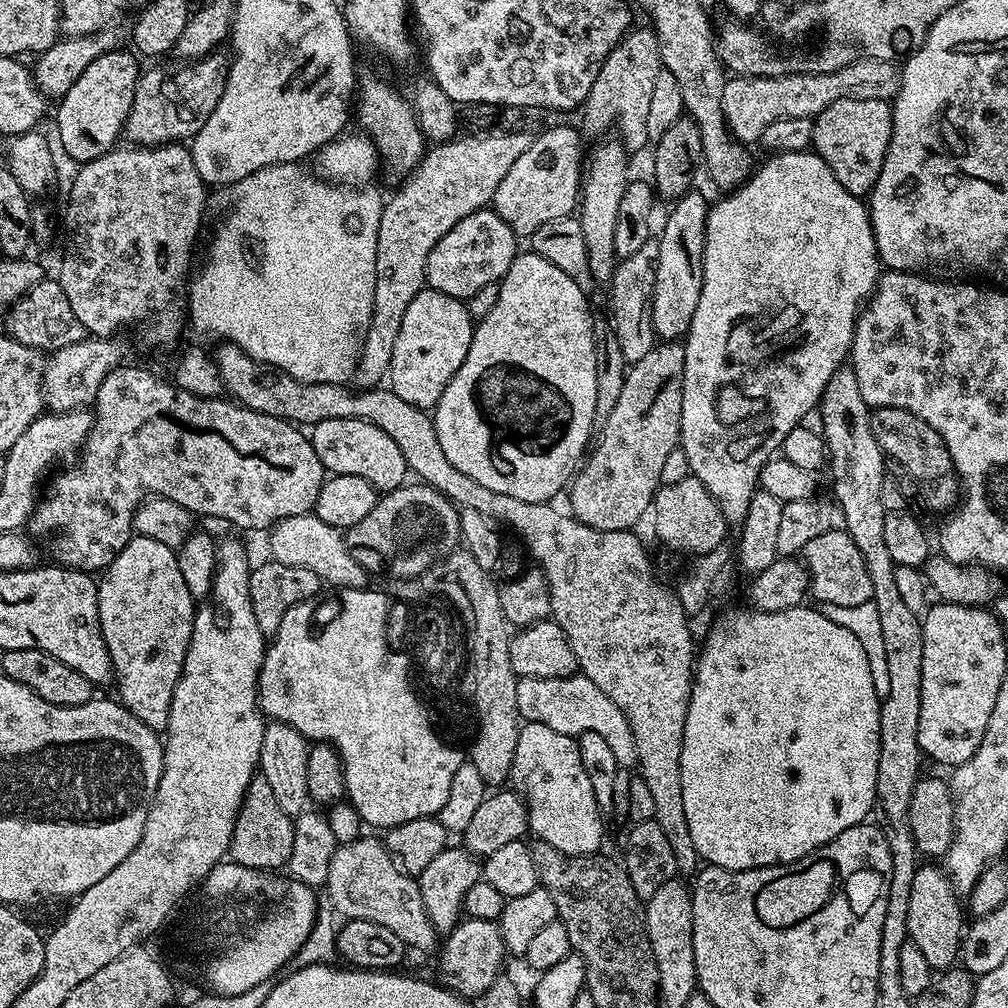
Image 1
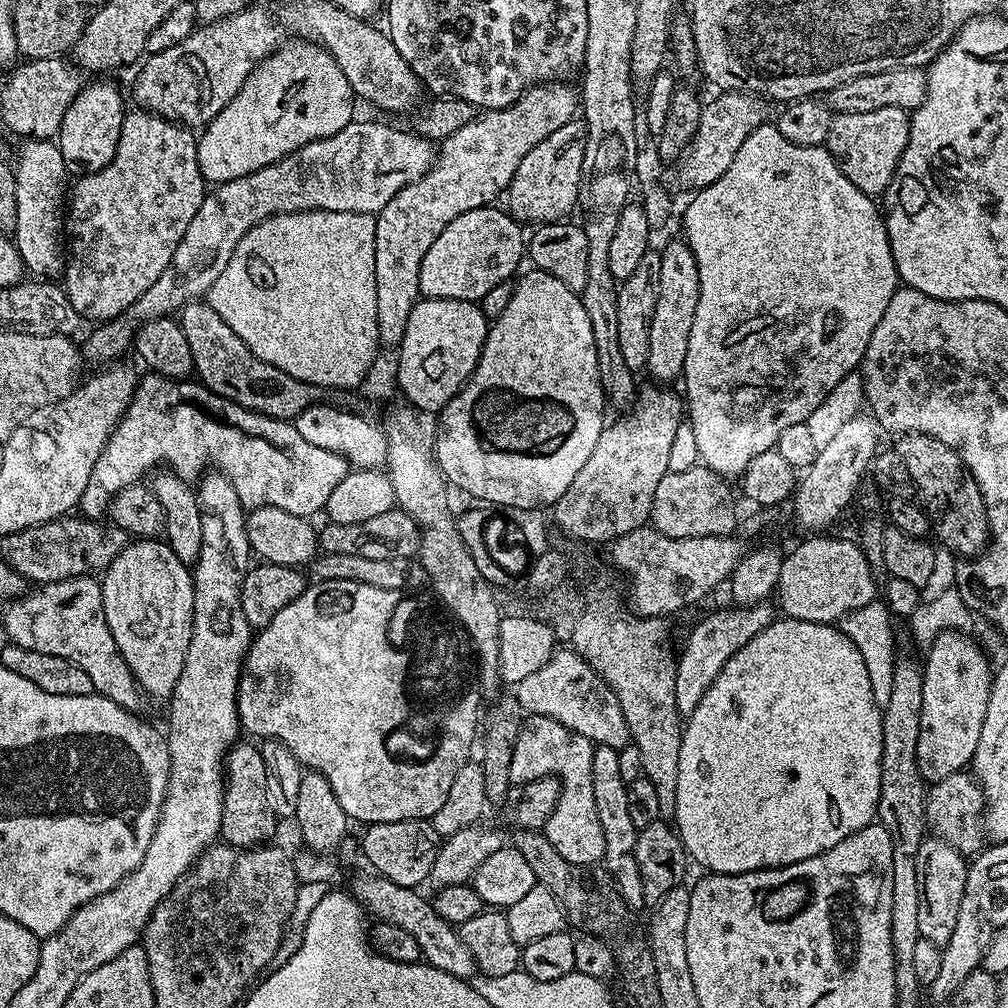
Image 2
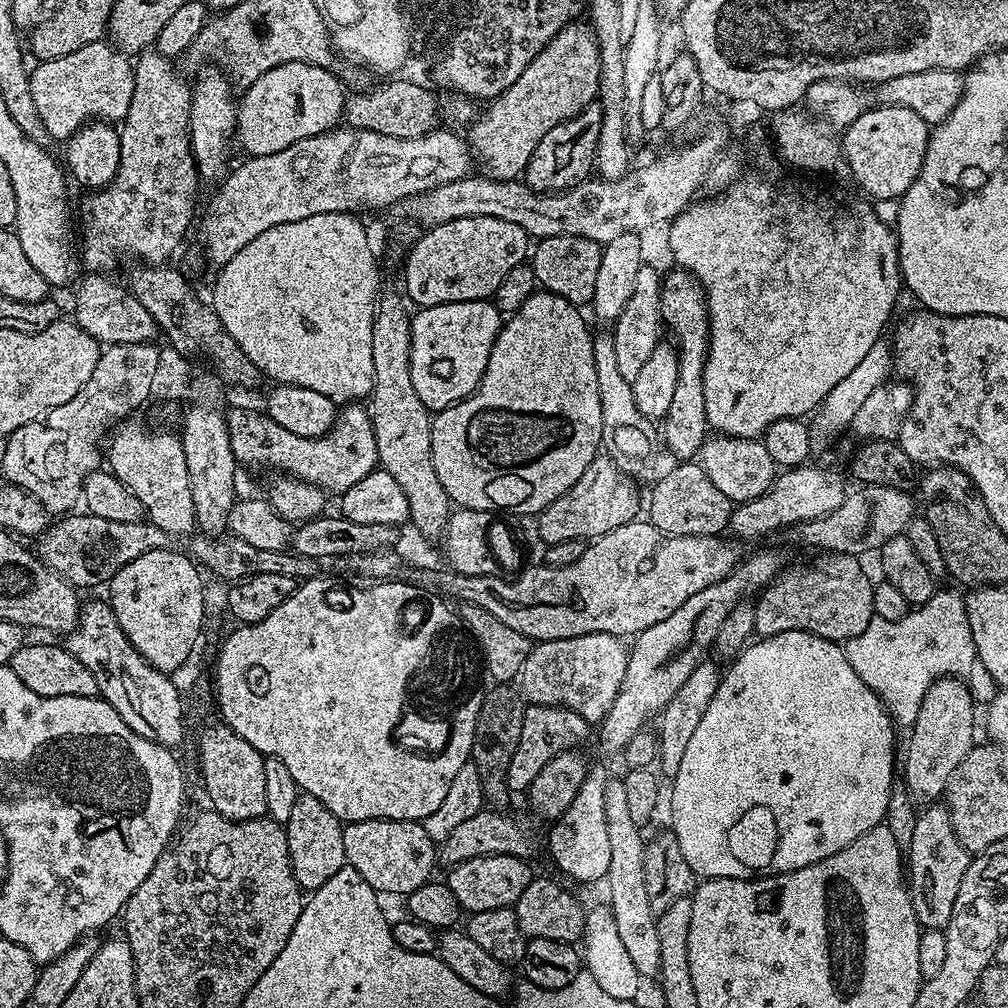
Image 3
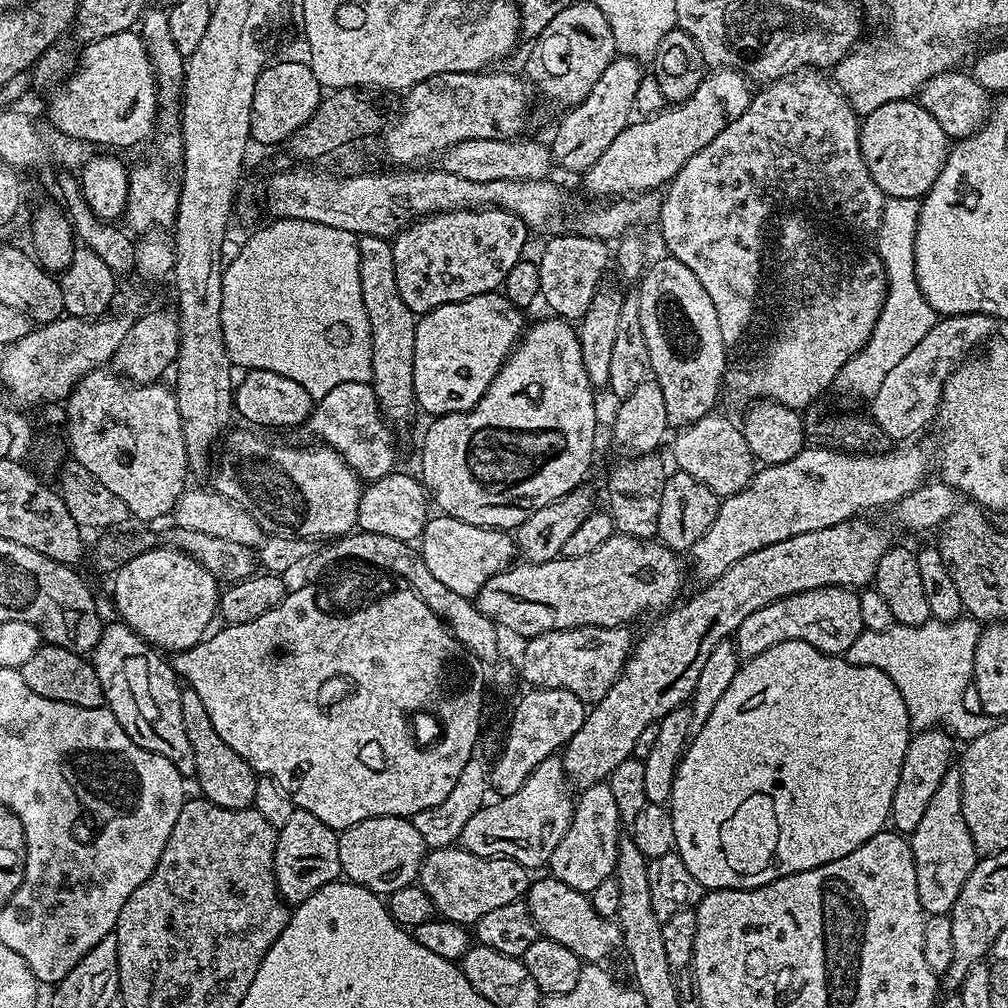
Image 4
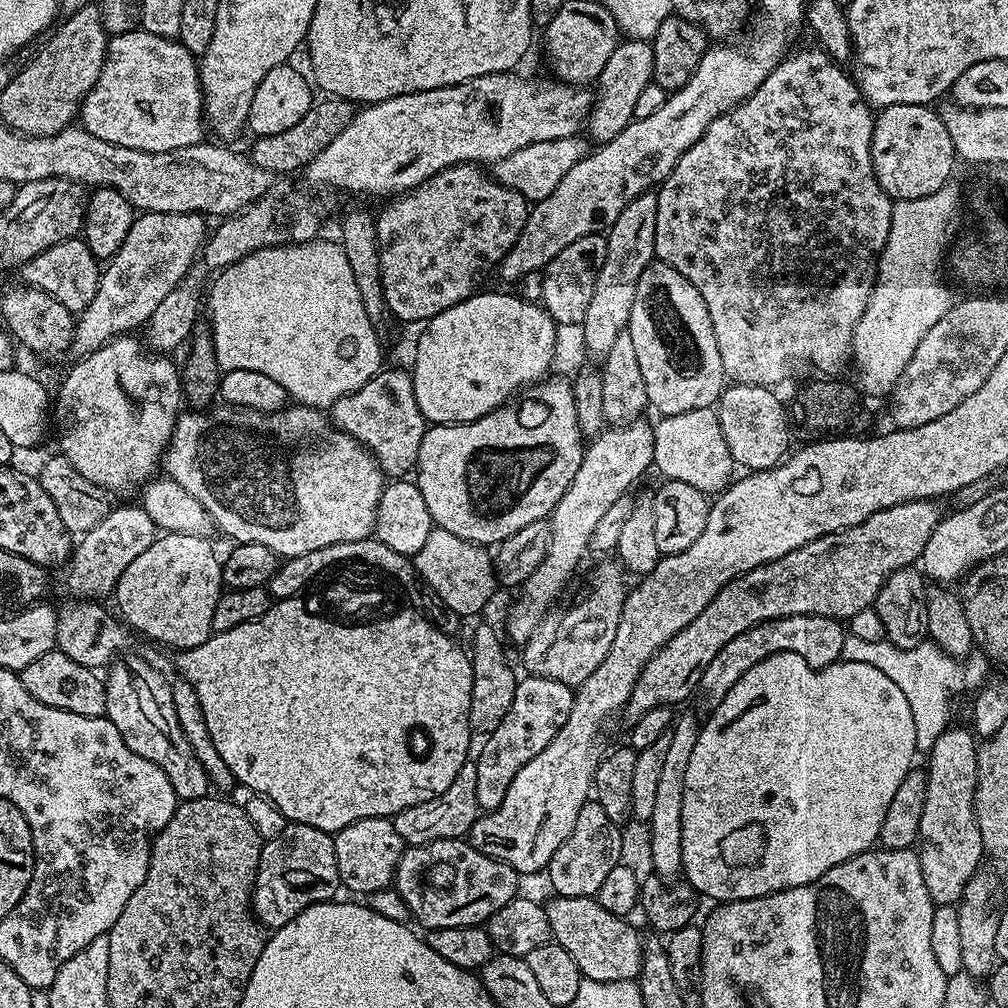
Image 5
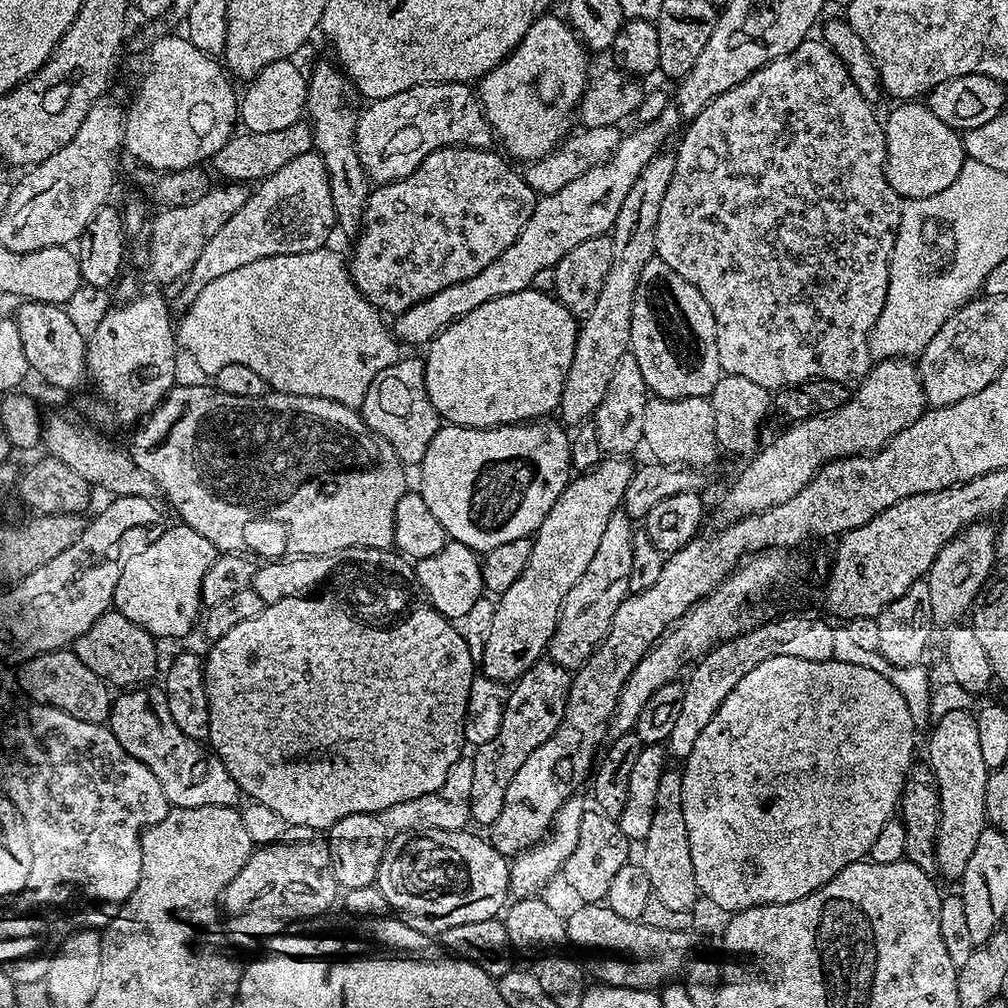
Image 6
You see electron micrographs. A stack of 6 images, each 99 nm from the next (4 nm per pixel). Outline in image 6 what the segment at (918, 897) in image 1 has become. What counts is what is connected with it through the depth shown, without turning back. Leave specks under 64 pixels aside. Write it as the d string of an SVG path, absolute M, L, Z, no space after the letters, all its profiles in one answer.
M952 708L934 724L928 736L926 763L936 779L940 799L940 821L934 849L936 872L956 882L966 870L966 862L970 862L970 854L974 854L974 846L978 846L978 838L986 827L986 782L990 770L982 758L978 726L971 711L968 713L960 708Z

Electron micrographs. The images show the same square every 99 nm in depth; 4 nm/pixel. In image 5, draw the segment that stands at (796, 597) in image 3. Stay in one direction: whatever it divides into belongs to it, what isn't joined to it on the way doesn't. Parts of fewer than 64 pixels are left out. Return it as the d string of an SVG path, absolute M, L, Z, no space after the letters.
M787 616L756 624L730 638L730 642L726 642L726 646L722 646L718 654L714 654L714 662L710 662L710 666L706 666L702 674L700 688L708 688L712 702L719 702L732 689L734 682L738 682L738 678L742 678L746 670L750 670L750 666L758 666L758 662L779 652L796 652L806 658L810 666L825 668L841 659L845 635L845 625L830 616Z

